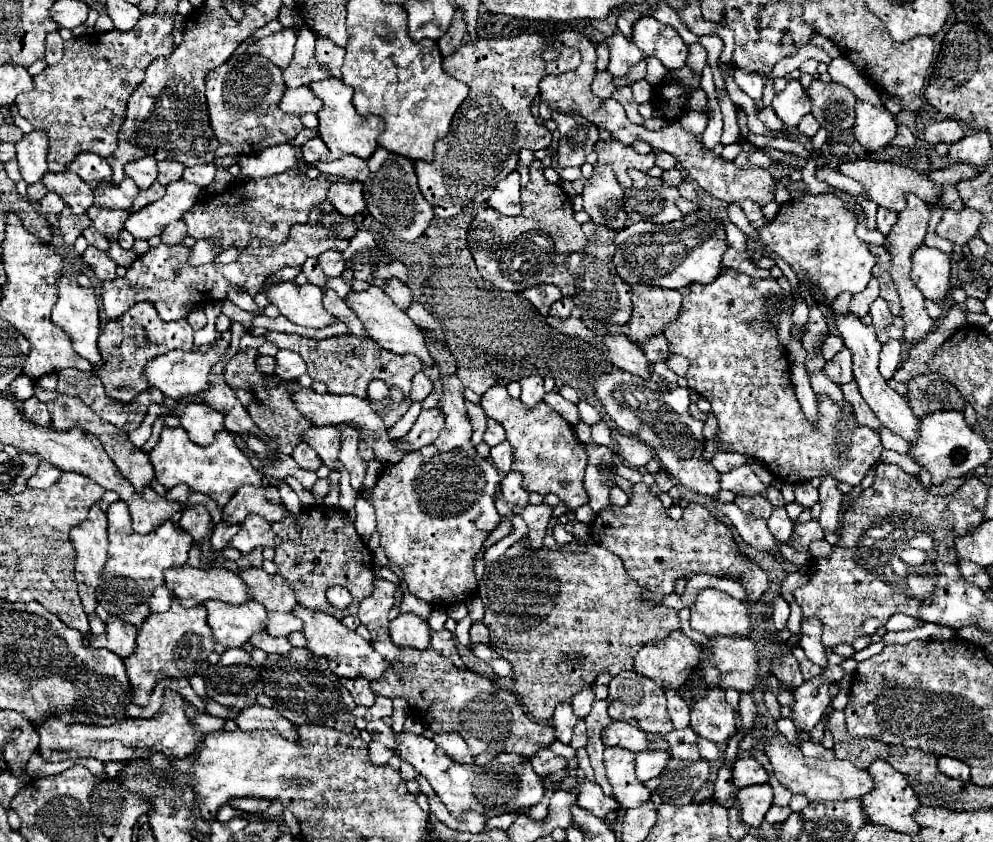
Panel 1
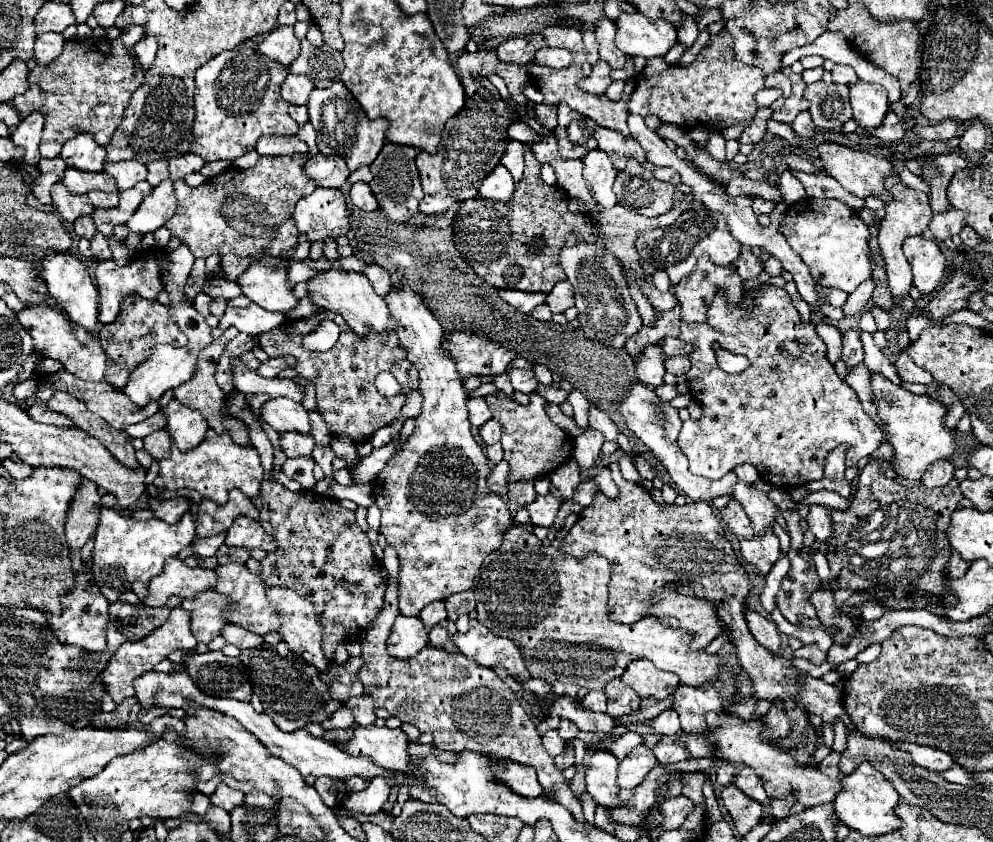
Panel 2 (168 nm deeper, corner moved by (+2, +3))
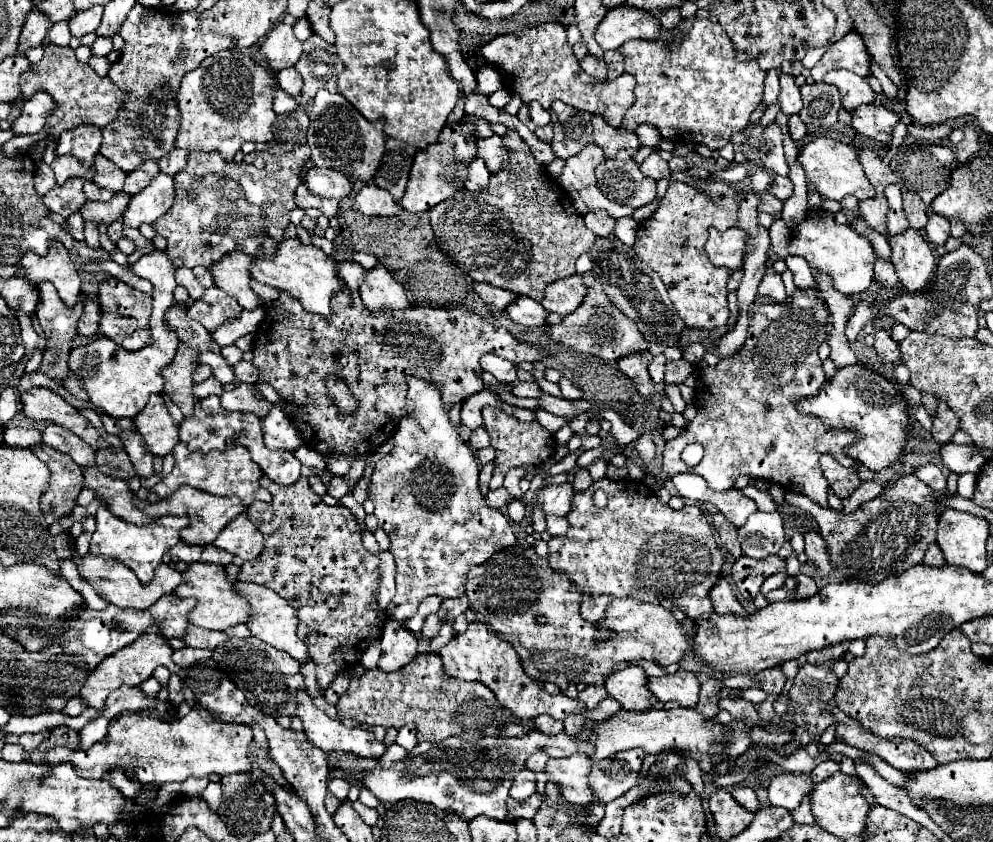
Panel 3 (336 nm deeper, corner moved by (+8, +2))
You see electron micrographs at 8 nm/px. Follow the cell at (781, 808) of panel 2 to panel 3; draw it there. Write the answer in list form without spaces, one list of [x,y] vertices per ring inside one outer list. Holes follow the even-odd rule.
[[[781,774],[775,776],[769,786],[769,802],[771,806],[779,806],[785,810],[795,810],[801,802],[801,798],[811,790],[813,782],[811,778],[805,778],[805,774]]]

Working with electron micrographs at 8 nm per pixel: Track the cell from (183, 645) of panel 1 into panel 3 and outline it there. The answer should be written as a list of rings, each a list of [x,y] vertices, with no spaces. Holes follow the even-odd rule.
[[[149,632],[149,634],[143,634],[139,636],[133,644],[117,650],[115,654],[107,656],[91,674],[89,678],[85,680],[85,686],[81,688],[79,696],[87,702],[87,706],[93,706],[97,710],[103,708],[103,702],[107,700],[107,696],[117,690],[121,684],[129,684],[129,686],[139,686],[143,680],[147,680],[153,670],[157,666],[167,666],[171,672],[179,672],[179,666],[171,660],[171,654],[173,654],[173,648],[169,646],[169,640],[157,632]]]

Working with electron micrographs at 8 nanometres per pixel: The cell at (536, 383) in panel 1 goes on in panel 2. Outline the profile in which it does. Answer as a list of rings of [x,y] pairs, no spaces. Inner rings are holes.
[[[509,369],[507,371],[507,377],[513,385],[515,391],[521,391],[521,393],[533,393],[537,389],[537,379],[535,379],[535,373],[533,371],[525,371],[525,369]]]

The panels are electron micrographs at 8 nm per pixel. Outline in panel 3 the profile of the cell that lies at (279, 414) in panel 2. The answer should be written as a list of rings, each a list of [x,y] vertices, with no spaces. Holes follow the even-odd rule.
[[[239,384],[233,390],[223,392],[221,406],[225,410],[241,410],[241,412],[253,412],[259,418],[265,418],[271,410],[271,404],[267,400],[257,400],[253,396],[255,388],[251,384]]]

